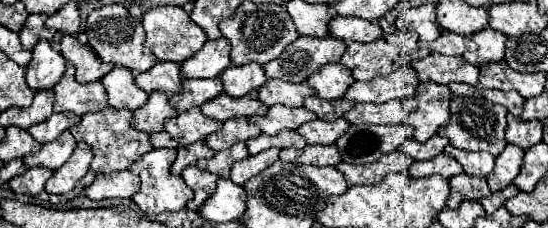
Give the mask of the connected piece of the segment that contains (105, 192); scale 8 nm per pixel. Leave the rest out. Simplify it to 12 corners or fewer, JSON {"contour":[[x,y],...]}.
{"contour":[[129,171],[97,175],[85,195],[95,201],[133,197],[139,179]]}

